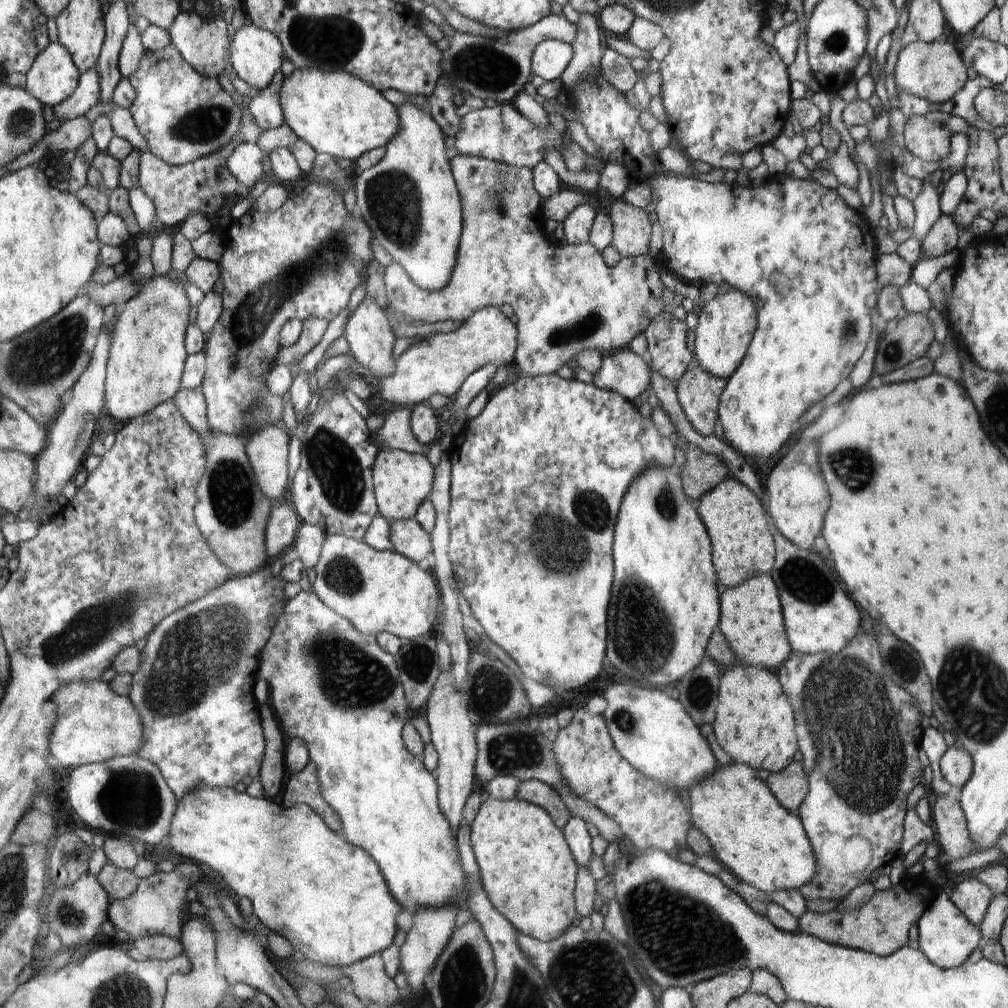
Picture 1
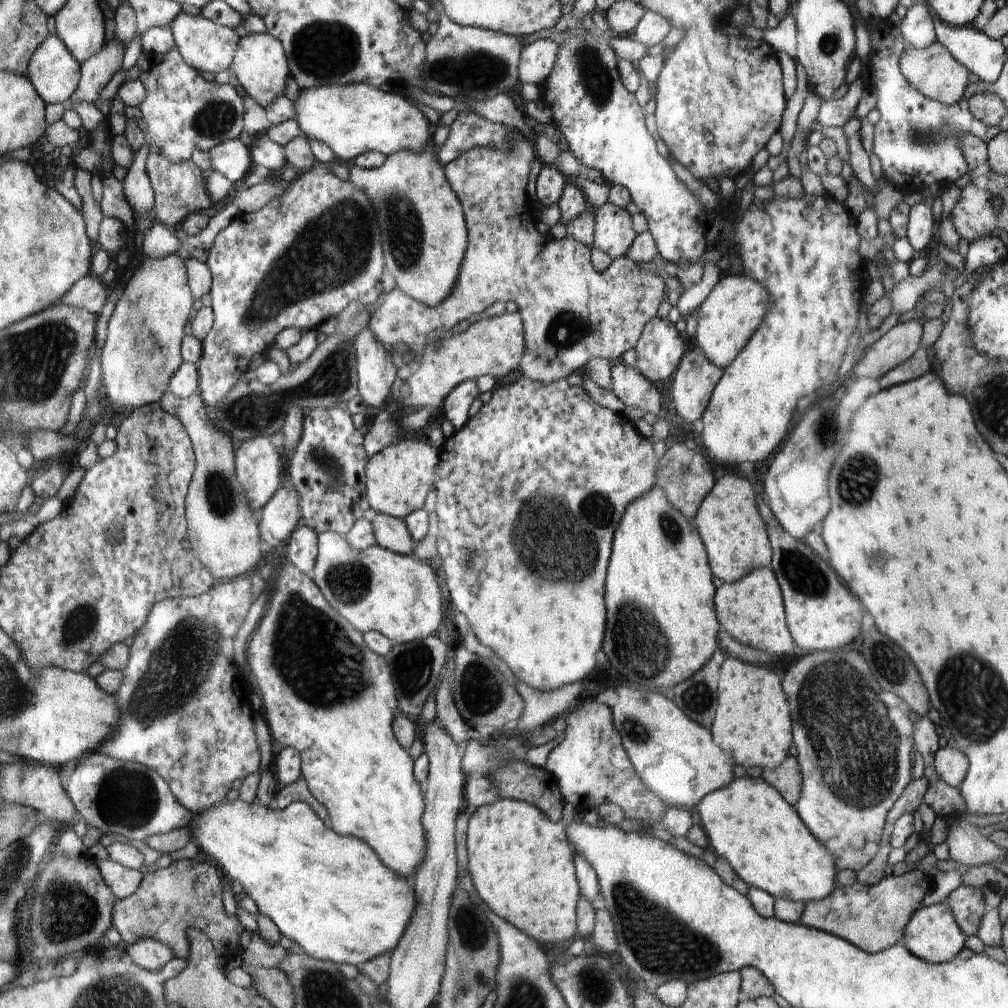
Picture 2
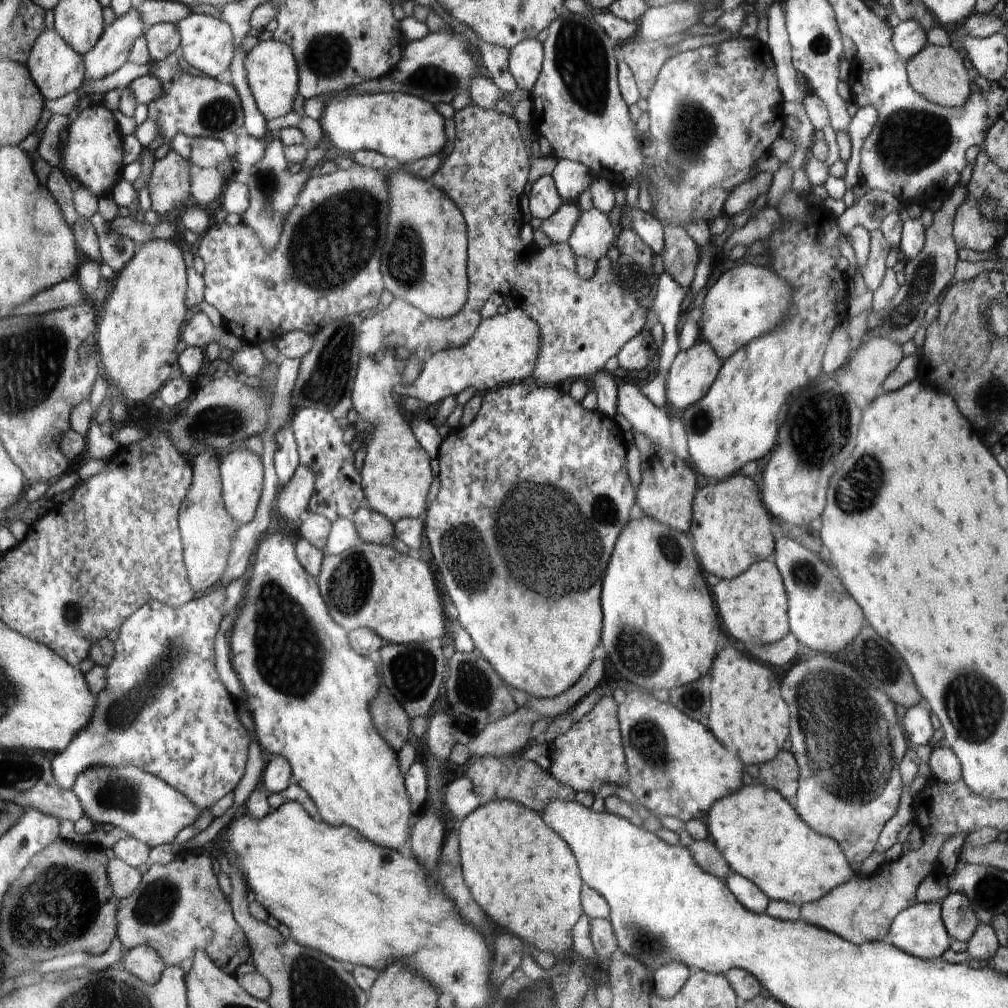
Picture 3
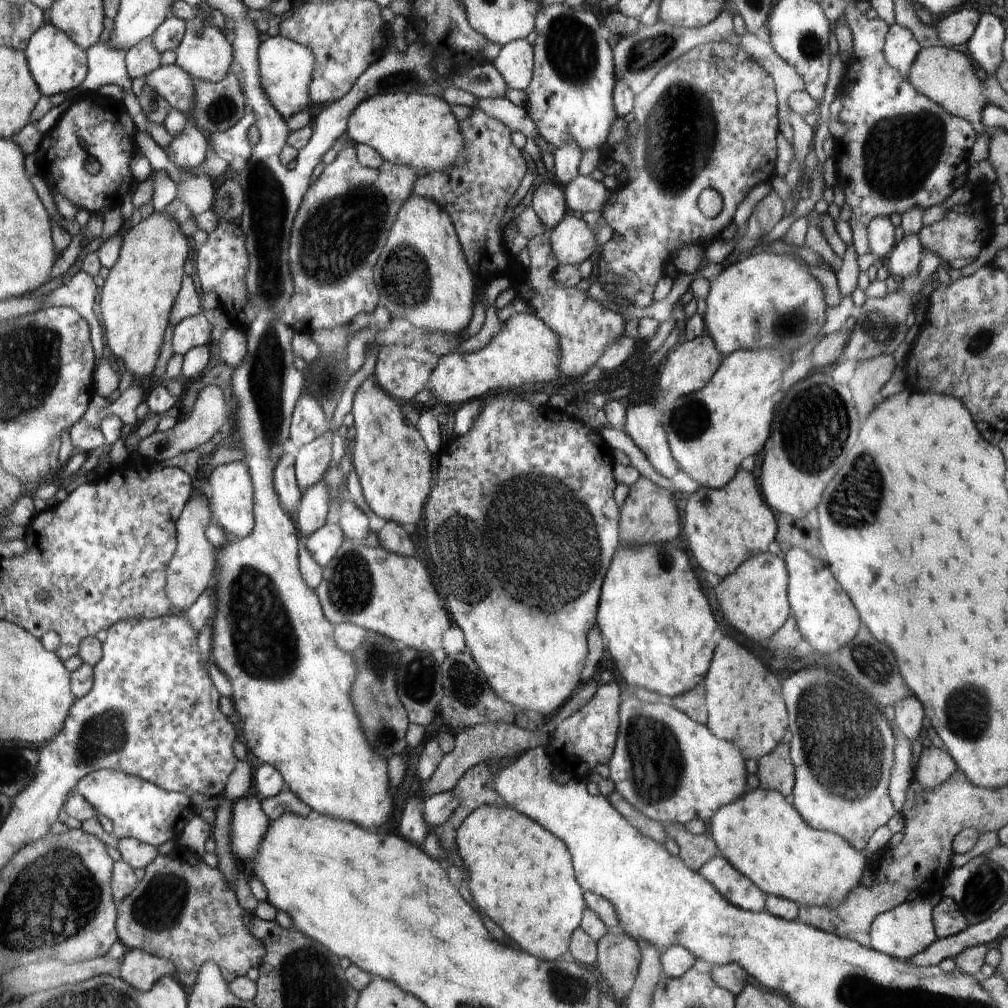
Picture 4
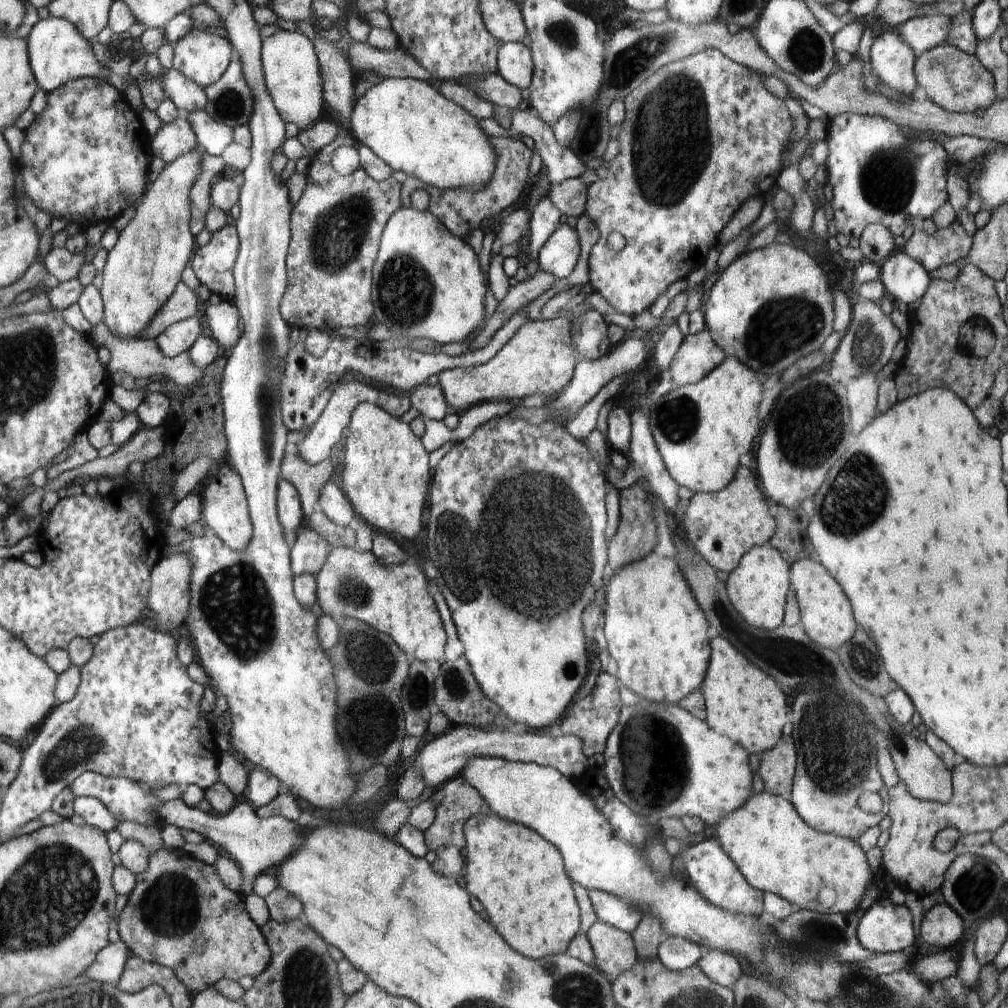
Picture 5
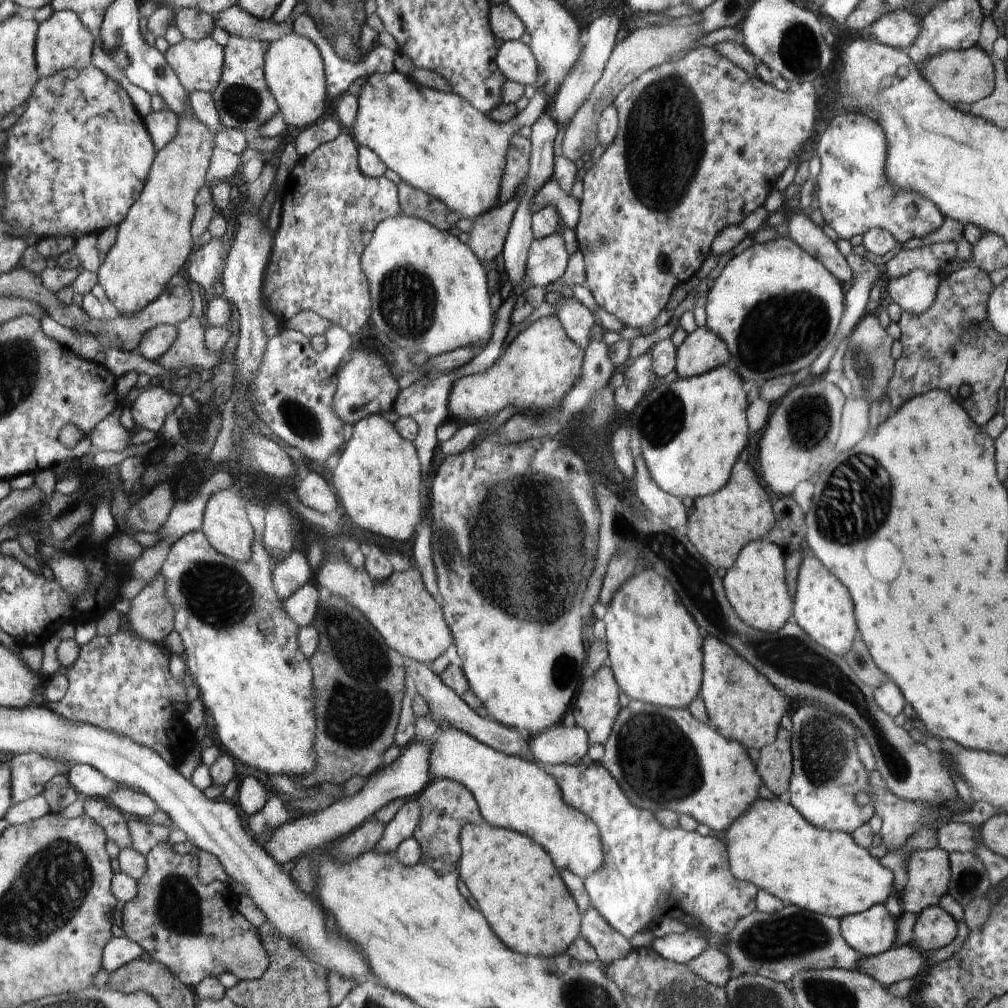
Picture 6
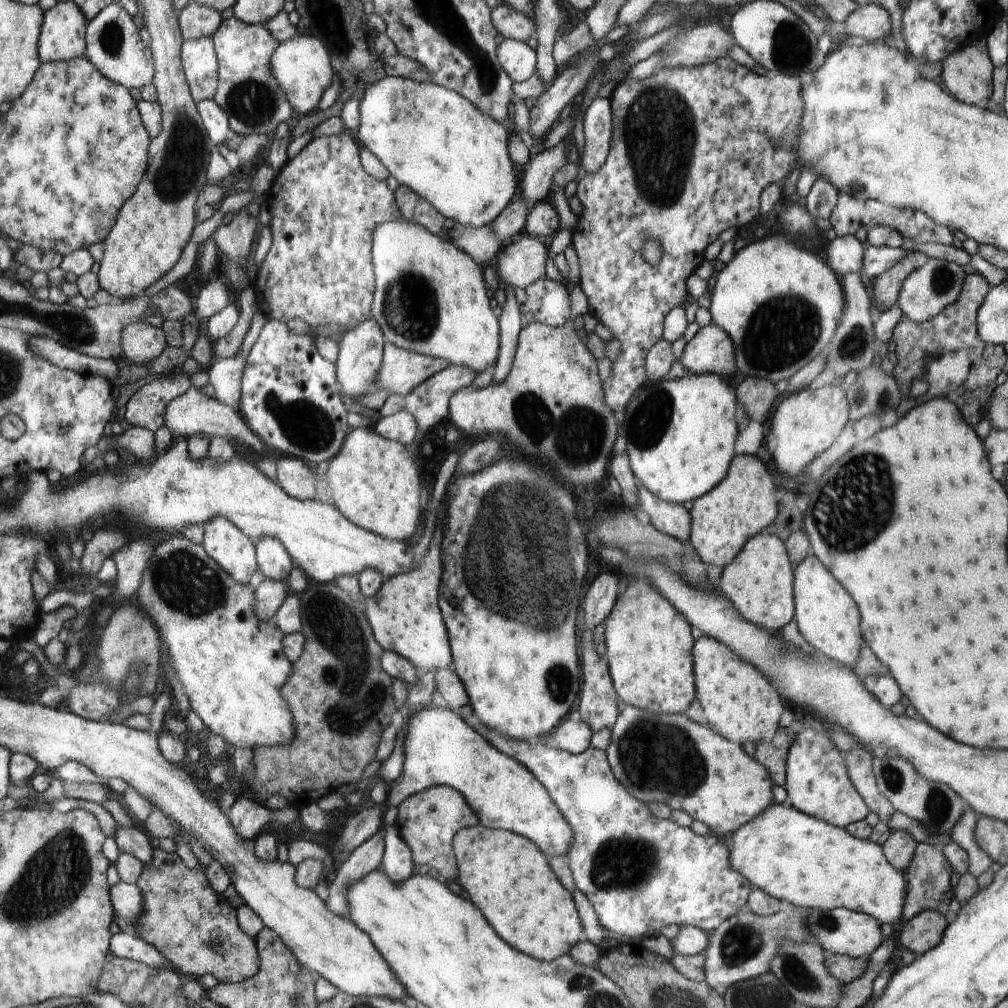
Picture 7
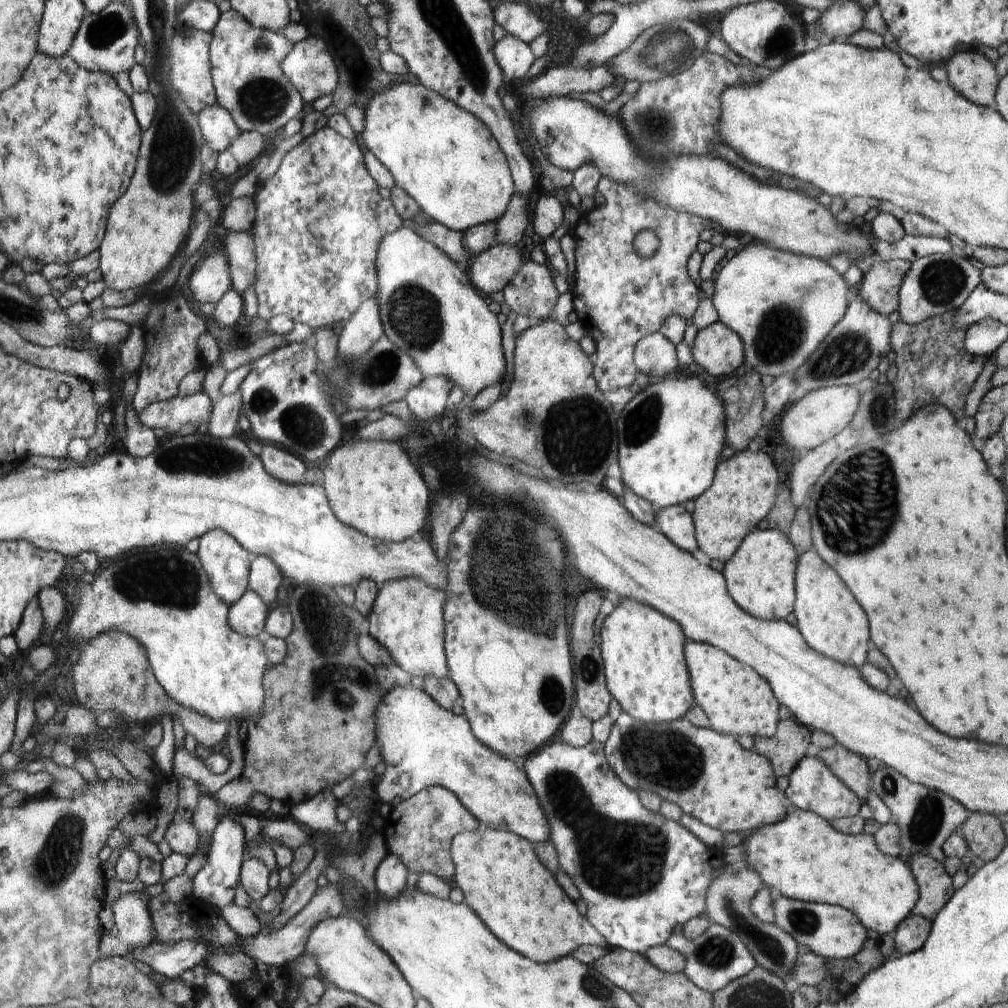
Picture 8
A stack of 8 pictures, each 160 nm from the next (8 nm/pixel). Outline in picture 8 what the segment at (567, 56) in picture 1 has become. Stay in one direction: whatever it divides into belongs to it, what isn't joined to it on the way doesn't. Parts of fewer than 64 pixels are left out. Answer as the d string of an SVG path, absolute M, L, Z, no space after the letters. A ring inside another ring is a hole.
M508 34L498 42L496 51L497 60L513 86L523 81L522 78L528 74L530 66L536 60L525 41Z

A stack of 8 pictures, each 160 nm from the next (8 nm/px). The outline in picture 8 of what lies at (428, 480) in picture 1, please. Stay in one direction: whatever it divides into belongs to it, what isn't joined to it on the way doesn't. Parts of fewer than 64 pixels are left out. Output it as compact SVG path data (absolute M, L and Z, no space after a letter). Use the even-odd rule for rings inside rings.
M352 438L334 450L325 461L323 488L342 524L388 542L412 538L424 528L430 494L420 474L410 464L408 454L396 442Z

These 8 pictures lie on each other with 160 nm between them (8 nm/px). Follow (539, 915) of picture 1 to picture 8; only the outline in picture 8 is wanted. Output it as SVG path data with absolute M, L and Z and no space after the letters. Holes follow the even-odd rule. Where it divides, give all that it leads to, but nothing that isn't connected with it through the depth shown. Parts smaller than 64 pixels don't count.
M484 823L473 831L462 831L452 842L453 863L456 865L456 884L466 896L466 902L490 924L490 932L498 940L506 940L510 948L518 948L524 956L538 963L549 963L573 954L582 945L611 948L607 940L580 911L579 904L572 902L570 896L562 892L554 876L540 864L532 844L516 833L490 828Z

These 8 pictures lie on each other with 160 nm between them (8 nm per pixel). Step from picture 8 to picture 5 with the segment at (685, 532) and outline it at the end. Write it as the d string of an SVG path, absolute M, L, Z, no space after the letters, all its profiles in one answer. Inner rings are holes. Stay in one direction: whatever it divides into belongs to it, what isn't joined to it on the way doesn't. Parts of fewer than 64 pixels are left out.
M634 412L630 414L632 420L632 434L629 453L627 457L633 466L641 472L642 479L648 482L648 490L666 504L666 508L675 512L680 498L678 496L679 486L670 478L662 456L656 448L656 442L652 438L650 426L646 414Z

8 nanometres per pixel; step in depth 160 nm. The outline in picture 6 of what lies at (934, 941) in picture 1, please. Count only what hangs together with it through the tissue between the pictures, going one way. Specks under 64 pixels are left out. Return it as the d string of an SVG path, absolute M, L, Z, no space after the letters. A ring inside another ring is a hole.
M885 904L871 906L864 912L846 915L840 919L840 930L844 940L850 947L859 952L862 958L879 955L894 948L899 918L895 919L888 913Z

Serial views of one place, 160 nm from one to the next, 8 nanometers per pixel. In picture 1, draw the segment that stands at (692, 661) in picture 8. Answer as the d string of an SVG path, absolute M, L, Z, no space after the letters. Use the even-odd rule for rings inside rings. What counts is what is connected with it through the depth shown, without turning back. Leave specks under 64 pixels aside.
M736 664L720 680L720 702L716 708L714 736L718 744L736 760L755 771L780 772L794 760L798 750L794 734L794 710L780 688L776 674L766 667Z

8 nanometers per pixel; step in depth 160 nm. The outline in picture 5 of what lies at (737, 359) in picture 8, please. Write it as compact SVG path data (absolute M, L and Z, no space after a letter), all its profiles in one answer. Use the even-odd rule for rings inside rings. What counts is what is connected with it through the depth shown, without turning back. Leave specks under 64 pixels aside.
M705 328L700 333L684 338L667 377L670 377L677 387L696 384L713 372L727 357Z

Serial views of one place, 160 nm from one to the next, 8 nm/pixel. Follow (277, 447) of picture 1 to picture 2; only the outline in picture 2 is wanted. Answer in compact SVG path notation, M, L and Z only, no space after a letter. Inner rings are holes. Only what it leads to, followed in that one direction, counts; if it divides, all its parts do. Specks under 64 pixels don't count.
M259 436L237 446L235 471L239 483L245 488L251 509L259 510L278 492L282 482L282 454L272 446L268 436Z

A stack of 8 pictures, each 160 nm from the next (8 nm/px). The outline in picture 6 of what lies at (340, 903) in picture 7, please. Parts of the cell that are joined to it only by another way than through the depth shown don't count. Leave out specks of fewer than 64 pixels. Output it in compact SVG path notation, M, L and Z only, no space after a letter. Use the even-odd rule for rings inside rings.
M410 798L394 815L390 822L385 824L382 838L374 851L393 853L398 845L415 833L421 817L421 806L416 798Z

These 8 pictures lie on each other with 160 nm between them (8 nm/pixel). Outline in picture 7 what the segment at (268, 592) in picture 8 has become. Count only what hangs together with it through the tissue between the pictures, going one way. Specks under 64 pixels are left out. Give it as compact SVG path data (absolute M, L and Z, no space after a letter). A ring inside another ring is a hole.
M264 537L257 540L258 564L265 578L284 581L295 568L291 556L287 553L281 540Z

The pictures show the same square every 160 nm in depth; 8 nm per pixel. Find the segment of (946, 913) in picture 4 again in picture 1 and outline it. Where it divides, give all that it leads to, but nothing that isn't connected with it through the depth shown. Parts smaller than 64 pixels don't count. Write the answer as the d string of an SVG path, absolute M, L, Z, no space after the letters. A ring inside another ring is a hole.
M966 878L952 891L951 901L962 911L965 918L979 927L993 899L993 892L978 878Z

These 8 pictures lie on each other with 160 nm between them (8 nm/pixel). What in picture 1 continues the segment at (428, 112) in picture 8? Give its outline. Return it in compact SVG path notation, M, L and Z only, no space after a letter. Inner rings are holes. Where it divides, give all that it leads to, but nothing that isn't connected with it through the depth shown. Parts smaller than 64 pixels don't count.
M318 67L296 69L290 76L283 77L277 94L284 123L300 139L304 139L317 153L324 153L334 158L360 159L369 150L385 147L390 139L400 132L400 114L380 92L376 92L361 78L340 69L325 71Z

